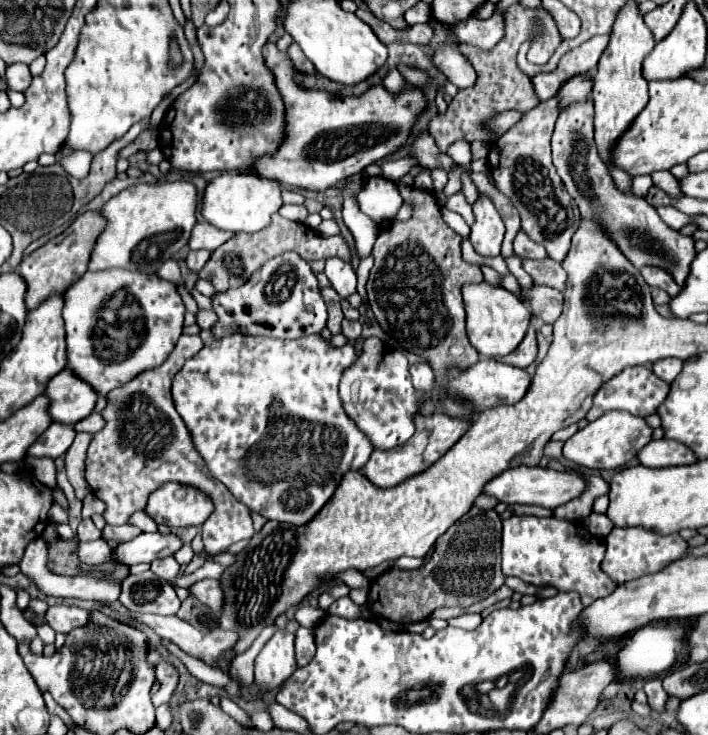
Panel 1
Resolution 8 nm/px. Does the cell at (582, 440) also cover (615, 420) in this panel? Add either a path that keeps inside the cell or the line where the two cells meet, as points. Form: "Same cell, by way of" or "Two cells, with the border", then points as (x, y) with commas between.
Same cell, by way of (602, 437)

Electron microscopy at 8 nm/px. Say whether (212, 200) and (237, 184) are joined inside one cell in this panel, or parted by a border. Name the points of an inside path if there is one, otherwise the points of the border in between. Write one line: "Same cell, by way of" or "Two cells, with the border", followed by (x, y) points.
Same cell, by way of (223, 194)

